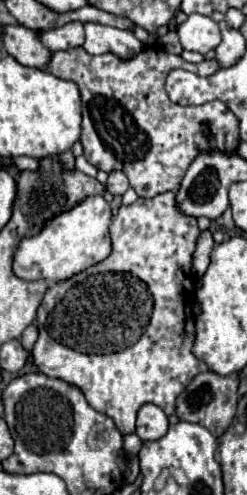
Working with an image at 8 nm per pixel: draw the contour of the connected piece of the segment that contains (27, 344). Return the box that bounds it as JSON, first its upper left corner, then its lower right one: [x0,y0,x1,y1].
[20,326,38,352]

